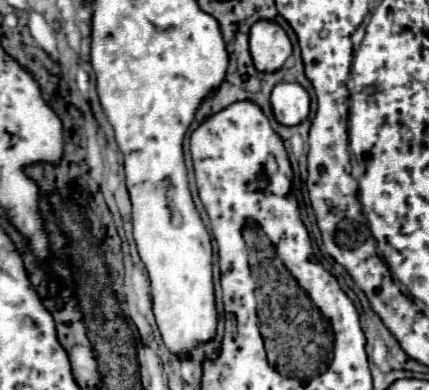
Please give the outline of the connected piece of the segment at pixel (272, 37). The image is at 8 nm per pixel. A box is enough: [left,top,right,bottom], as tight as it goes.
[249,19,291,73]

